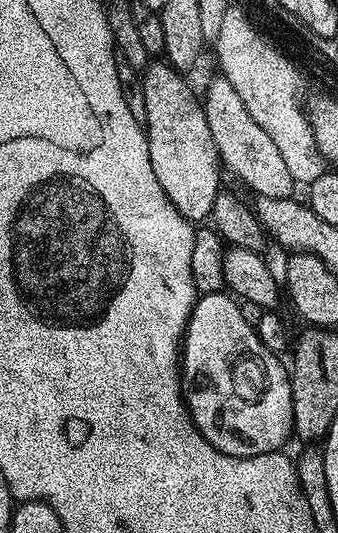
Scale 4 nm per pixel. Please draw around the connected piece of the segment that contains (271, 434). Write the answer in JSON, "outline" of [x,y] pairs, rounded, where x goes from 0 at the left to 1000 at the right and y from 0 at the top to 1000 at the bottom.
{"outline":[[[680,550],[601,552],[580,565],[536,636],[536,715],[571,795],[630,841],[678,856],[746,859],[834,846],[837,835],[864,827],[867,743],[855,694],[837,689],[837,677],[772,645],[754,615],[713,593],[707,567]]]}

